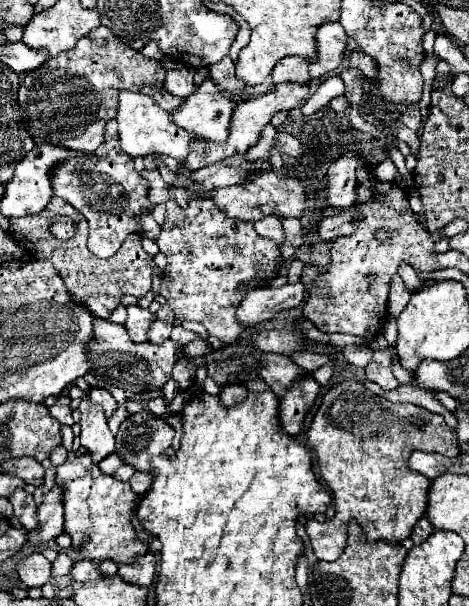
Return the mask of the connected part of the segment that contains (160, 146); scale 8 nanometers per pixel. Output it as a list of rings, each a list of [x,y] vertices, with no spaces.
[[[120,92],[120,108],[118,108],[118,116],[116,116],[116,122],[118,122],[118,130],[120,130],[120,144],[122,144],[122,150],[130,156],[148,156],[148,154],[164,154],[164,156],[172,156],[174,160],[178,162],[186,162],[188,154],[190,154],[190,144],[196,142],[196,140],[202,140],[198,138],[198,134],[188,134],[188,130],[180,130],[180,126],[176,126],[172,122],[172,118],[168,118],[168,112],[162,110],[152,96],[146,96],[142,92]]]

